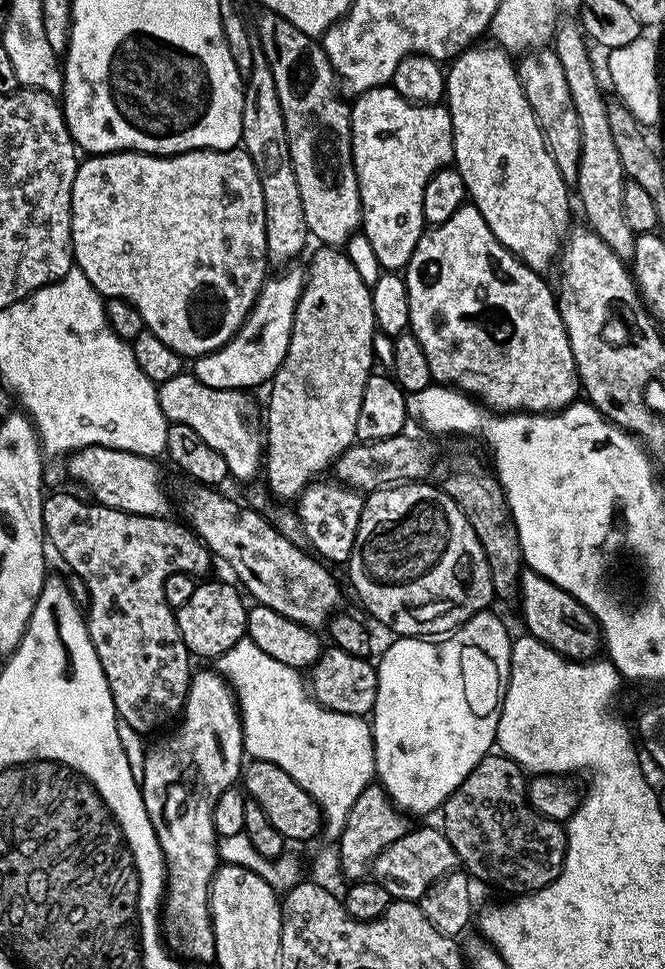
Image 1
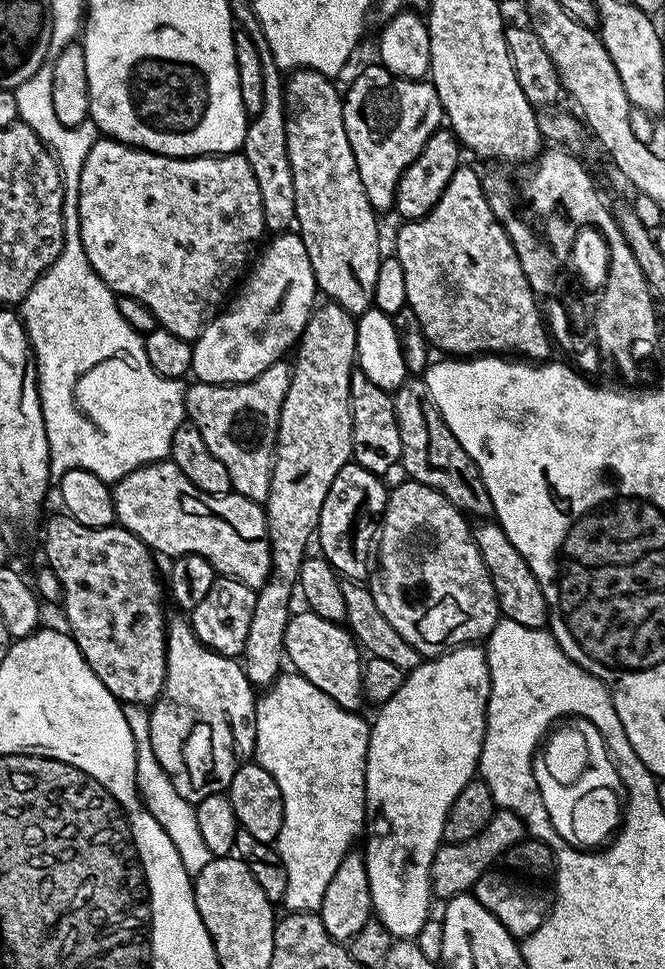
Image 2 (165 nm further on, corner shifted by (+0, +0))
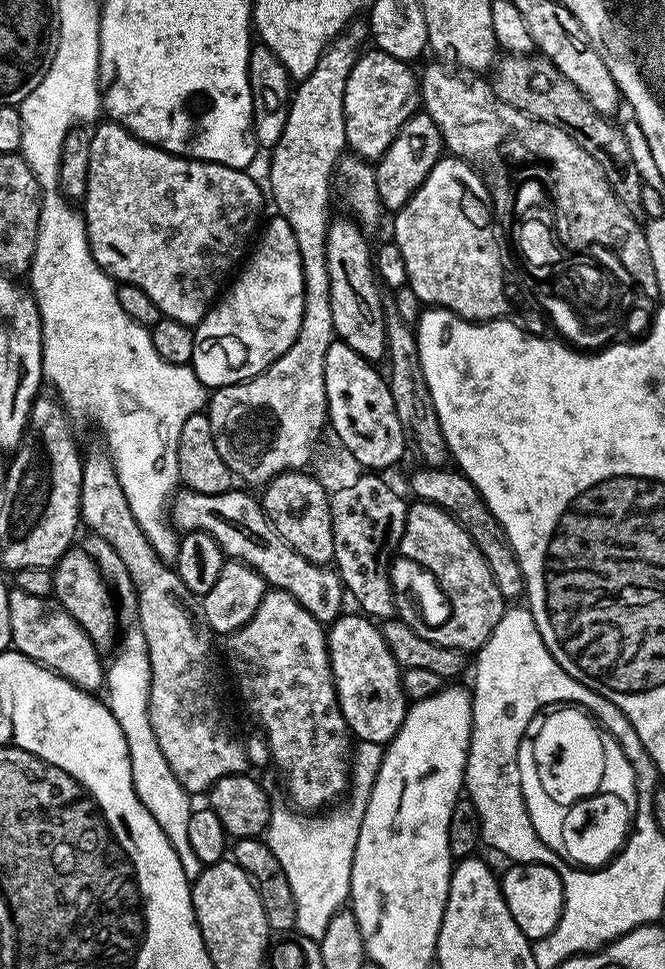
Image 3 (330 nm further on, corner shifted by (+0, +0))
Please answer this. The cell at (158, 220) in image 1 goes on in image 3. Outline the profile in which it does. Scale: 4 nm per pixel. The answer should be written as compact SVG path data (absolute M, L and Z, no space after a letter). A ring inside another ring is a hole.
M104 122L100 129L95 129L92 137L90 170L82 201L90 250L98 266L113 281L146 290L158 305L161 317L189 326L200 324L221 295L229 279L228 271L245 259L246 249L261 223L260 207L264 200L266 204L266 196L248 175L247 171L210 164L207 160L174 156L152 144L145 144L121 124Z

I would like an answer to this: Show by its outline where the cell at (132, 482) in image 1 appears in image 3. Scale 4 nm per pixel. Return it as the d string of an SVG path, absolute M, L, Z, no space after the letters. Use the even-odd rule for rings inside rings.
M187 490L177 491L174 497L176 520L174 524L181 533L205 532L222 546L225 557L241 560L264 579L269 589L285 592L295 598L318 622L331 626L345 611L346 589L335 567L312 564L298 550L294 550L274 530L266 518L260 501L255 495L233 490L222 494L198 494Z

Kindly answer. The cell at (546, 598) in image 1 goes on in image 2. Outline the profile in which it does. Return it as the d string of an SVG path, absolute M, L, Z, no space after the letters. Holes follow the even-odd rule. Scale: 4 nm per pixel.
M499 522L477 524L480 525L475 525L474 539L482 554L482 562L492 579L501 617L510 622L518 622L518 626L544 628L548 622L548 603L544 601L542 586L538 586L538 578L534 578L526 558L518 554L514 542L510 542L510 538L504 533L504 527Z

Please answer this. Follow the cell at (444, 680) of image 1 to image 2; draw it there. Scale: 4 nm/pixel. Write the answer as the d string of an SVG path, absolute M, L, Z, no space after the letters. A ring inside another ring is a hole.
M461 646L451 650L444 650L435 658L428 658L418 667L405 675L402 686L394 698L390 698L385 704L379 705L376 721L371 721L369 734L368 756L365 759L365 809L366 809L366 836L368 841L362 847L364 865L368 875L368 885L372 895L372 910L375 919L380 920L386 930L390 930L393 938L415 938L422 930L422 926L430 918L428 912L434 903L432 895L432 883L430 882L430 870L434 862L434 854L439 850L444 840L444 823L446 814L451 810L453 802L458 794L468 784L468 781L477 775L480 763L480 751L484 741L484 727L488 717L488 695L492 689L492 679L488 674L488 657L485 649L480 646Z

